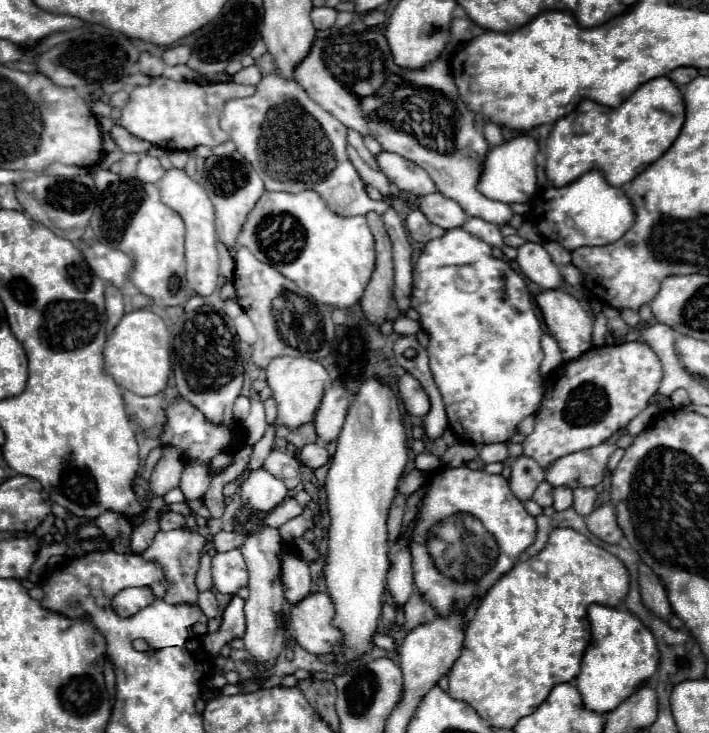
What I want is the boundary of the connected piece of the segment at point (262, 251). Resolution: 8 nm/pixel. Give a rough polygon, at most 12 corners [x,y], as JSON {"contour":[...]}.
{"contour":[[312,190],[264,192],[248,248],[332,308],[360,300],[374,264],[366,218]]}

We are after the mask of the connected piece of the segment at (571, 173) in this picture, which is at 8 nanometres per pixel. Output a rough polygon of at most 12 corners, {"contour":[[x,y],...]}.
{"contour":[[648,80],[618,108],[584,98],[546,140],[564,186],[624,186],[672,146],[682,92]]}

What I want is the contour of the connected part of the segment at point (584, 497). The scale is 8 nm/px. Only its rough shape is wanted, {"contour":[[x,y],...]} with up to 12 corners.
{"contour":[[594,488],[574,490],[574,508],[580,516],[594,510]]}

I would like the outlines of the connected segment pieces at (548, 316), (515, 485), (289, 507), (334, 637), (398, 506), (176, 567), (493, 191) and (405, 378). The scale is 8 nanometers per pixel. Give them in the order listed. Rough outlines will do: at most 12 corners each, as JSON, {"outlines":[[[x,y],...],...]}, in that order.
{"outlines":[[[564,290],[536,298],[564,362],[592,348],[594,316]],[[530,456],[512,460],[510,488],[524,502],[546,478]],[[286,498],[264,524],[280,528],[284,522],[302,514],[302,506],[294,498]],[[328,594],[290,612],[290,634],[310,654],[340,648]],[[398,492],[388,512],[388,538],[400,534],[406,496]],[[188,528],[158,530],[140,554],[158,560],[168,604],[196,606],[196,572],[206,538]],[[538,144],[490,148],[478,190],[506,204],[536,192]],[[412,374],[398,380],[400,398],[412,416],[424,416],[430,400]]]}

